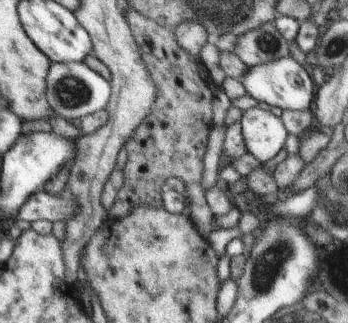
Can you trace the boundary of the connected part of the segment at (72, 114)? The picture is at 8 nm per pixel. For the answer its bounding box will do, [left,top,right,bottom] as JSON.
[45,61,111,120]

